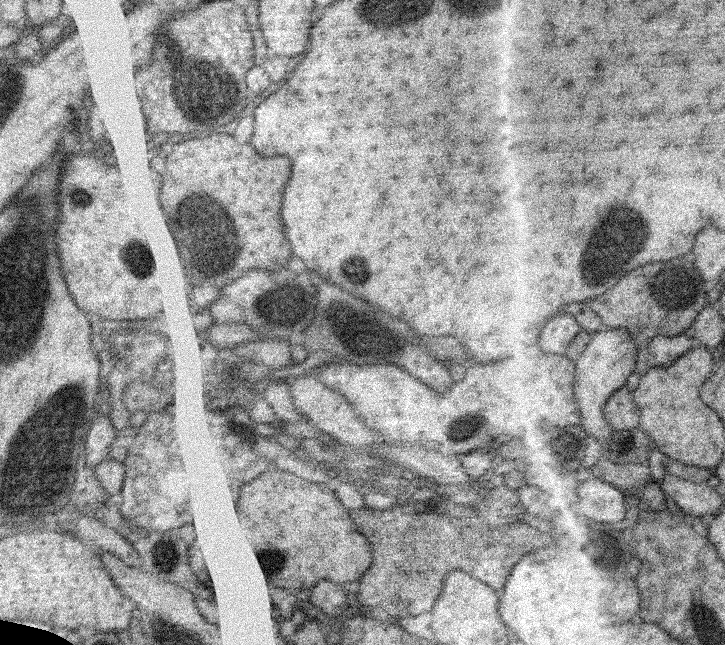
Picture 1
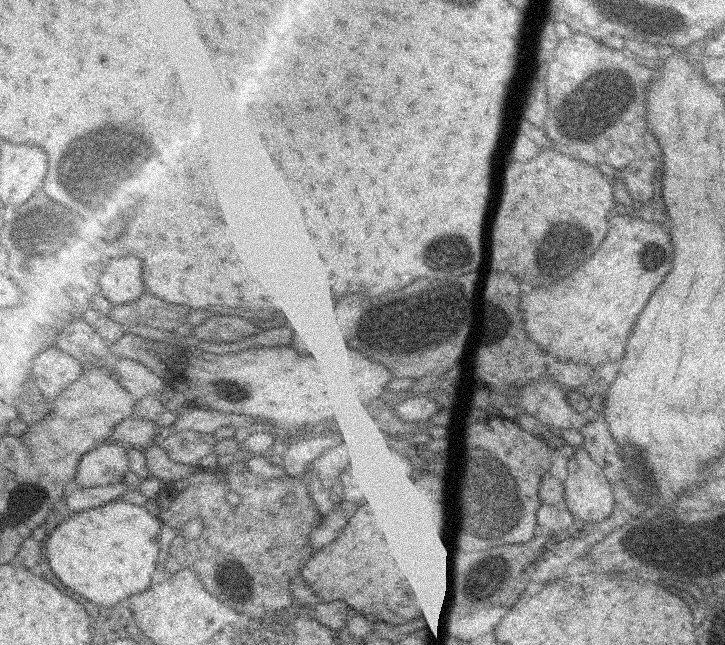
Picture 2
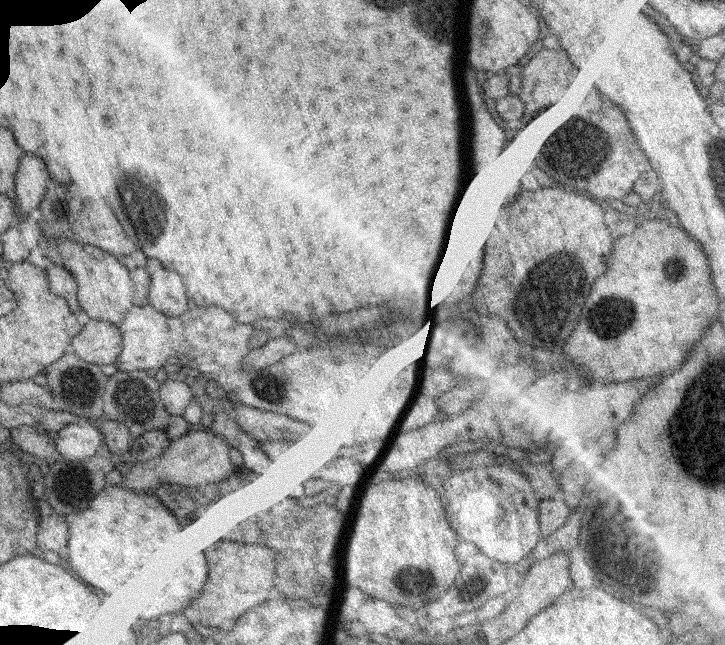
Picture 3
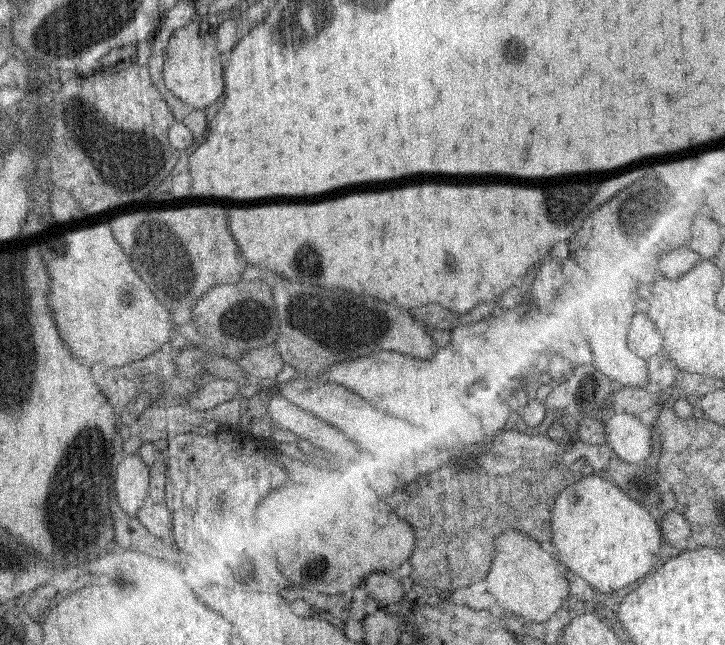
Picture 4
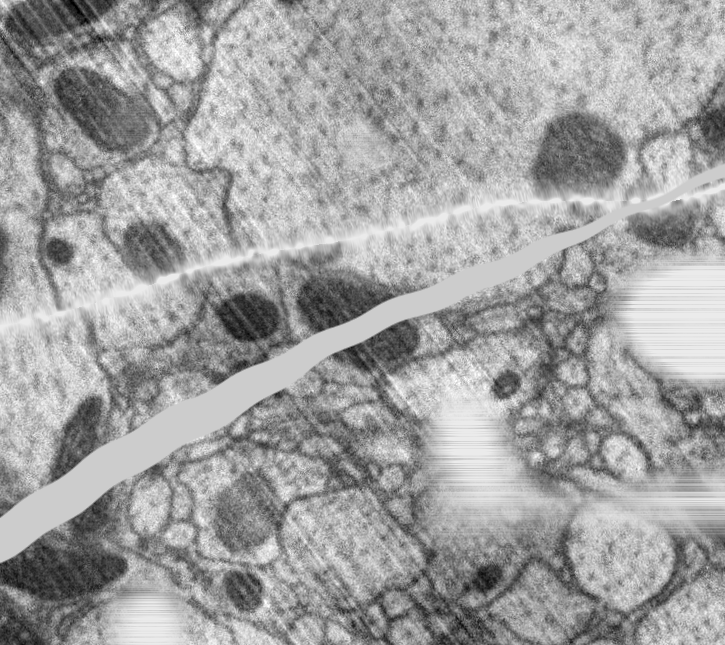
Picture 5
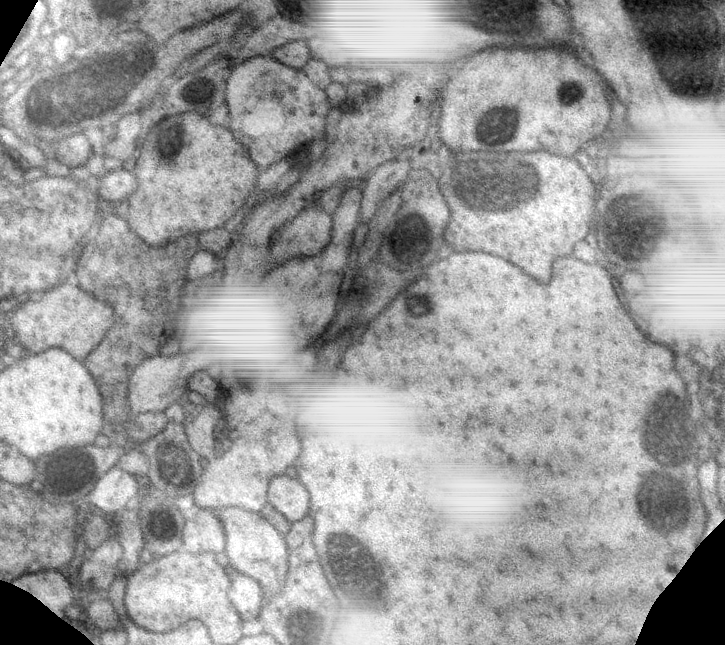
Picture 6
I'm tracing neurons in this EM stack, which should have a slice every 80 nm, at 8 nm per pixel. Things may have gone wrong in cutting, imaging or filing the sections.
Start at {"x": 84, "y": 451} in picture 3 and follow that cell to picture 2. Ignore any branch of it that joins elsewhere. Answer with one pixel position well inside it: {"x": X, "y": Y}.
{"x": 104, "y": 467}

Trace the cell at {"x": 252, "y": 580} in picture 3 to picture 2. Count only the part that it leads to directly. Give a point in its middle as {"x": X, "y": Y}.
{"x": 178, "y": 615}

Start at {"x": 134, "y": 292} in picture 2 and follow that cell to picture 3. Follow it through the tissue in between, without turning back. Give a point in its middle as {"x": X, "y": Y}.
{"x": 166, "y": 293}

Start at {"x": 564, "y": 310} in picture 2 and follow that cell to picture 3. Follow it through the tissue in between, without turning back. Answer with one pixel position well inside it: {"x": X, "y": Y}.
{"x": 657, "y": 276}

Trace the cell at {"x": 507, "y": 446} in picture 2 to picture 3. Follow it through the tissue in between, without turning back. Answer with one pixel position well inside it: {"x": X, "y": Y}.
{"x": 494, "y": 508}

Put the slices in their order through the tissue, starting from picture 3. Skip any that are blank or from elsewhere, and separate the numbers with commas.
3, 6, 1, 4, 5, 2

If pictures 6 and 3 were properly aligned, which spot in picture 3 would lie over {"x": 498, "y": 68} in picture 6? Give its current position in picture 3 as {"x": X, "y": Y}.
{"x": 658, "y": 348}

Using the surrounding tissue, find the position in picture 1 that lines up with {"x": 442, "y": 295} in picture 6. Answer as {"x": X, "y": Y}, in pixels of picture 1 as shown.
{"x": 338, "y": 257}

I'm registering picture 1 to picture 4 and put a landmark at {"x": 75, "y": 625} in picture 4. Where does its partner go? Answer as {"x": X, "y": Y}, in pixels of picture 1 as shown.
{"x": 3, "y": 560}

